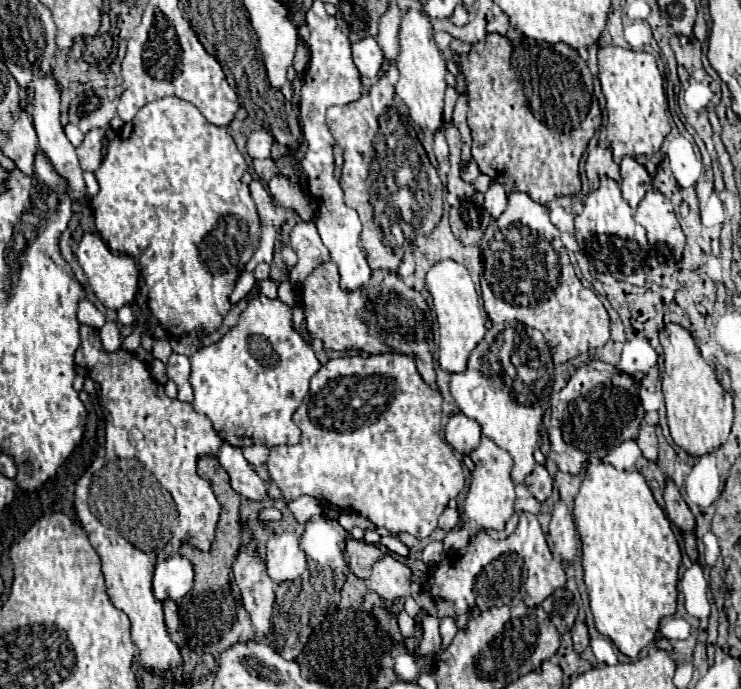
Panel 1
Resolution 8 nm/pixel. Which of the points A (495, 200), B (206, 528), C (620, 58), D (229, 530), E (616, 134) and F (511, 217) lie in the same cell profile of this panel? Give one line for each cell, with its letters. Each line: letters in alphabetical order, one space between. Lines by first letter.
A
B
C E
D
F

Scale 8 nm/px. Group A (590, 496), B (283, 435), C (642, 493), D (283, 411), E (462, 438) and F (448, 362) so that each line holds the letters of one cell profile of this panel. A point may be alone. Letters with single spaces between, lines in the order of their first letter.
A C
B D
E
F

